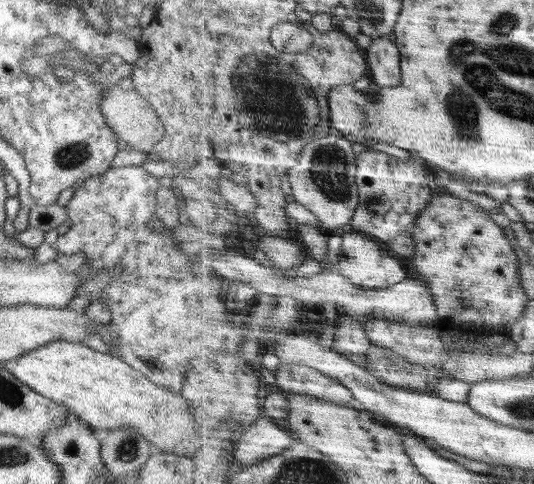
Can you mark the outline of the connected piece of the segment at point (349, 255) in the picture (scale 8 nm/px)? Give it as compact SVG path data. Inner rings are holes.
M351 228L343 231L343 255L340 258L339 272L346 276L353 284L364 289L384 289L399 284L409 278L407 268L399 262L398 258L387 246L371 238L369 235L359 233Z

